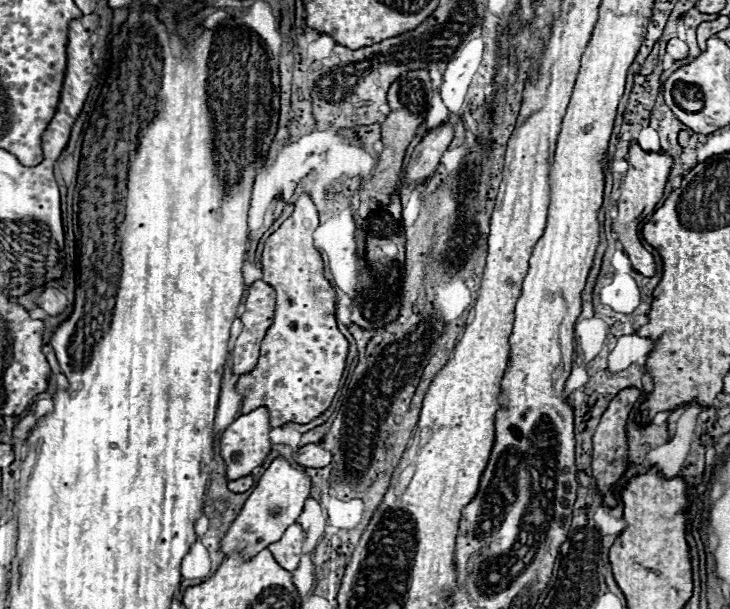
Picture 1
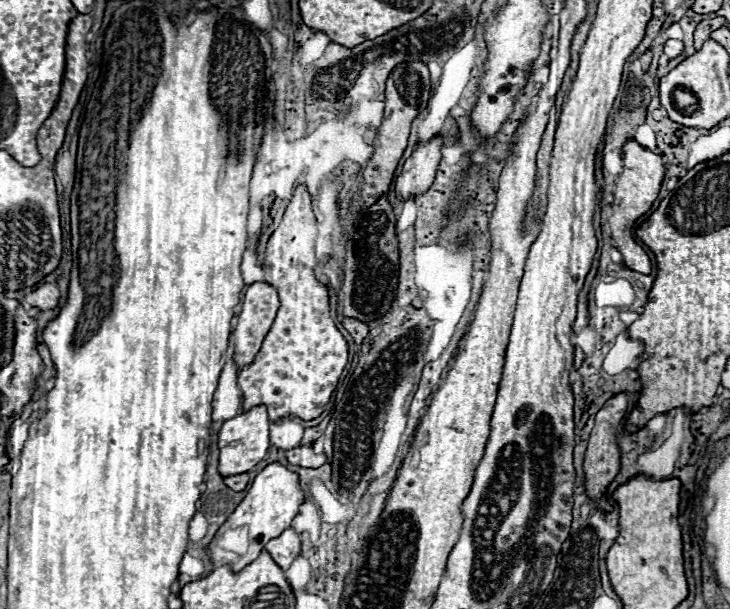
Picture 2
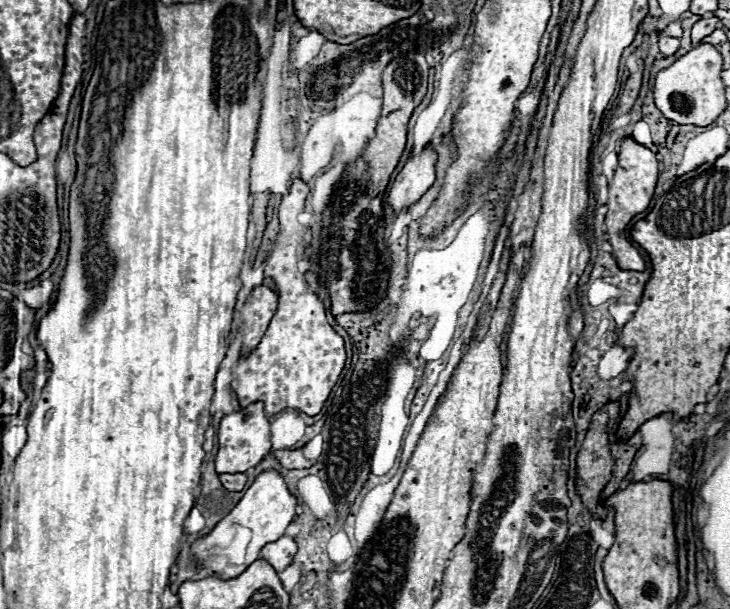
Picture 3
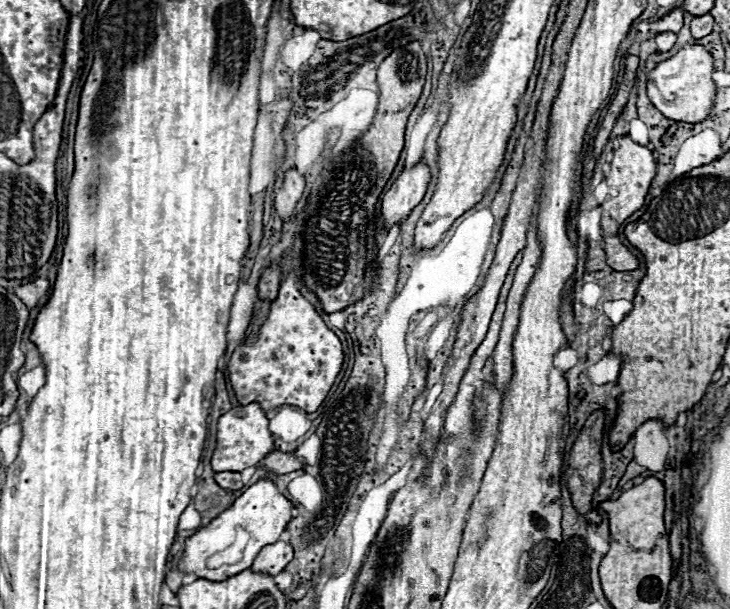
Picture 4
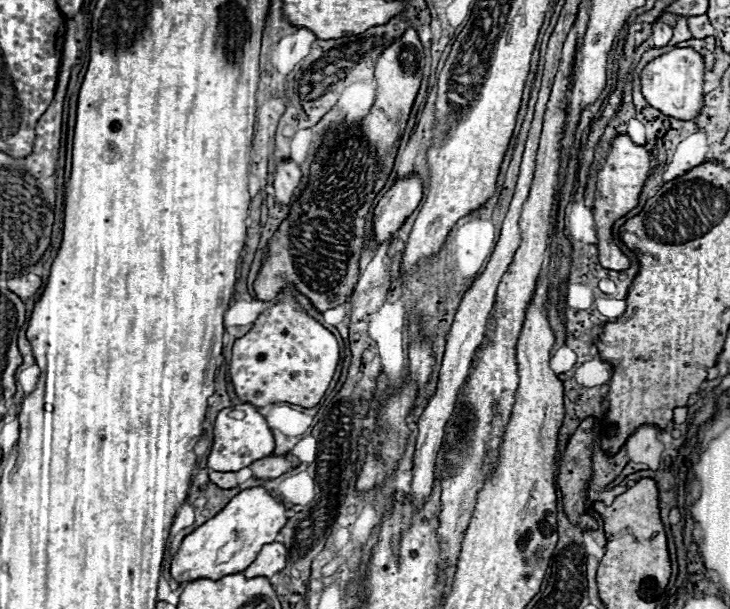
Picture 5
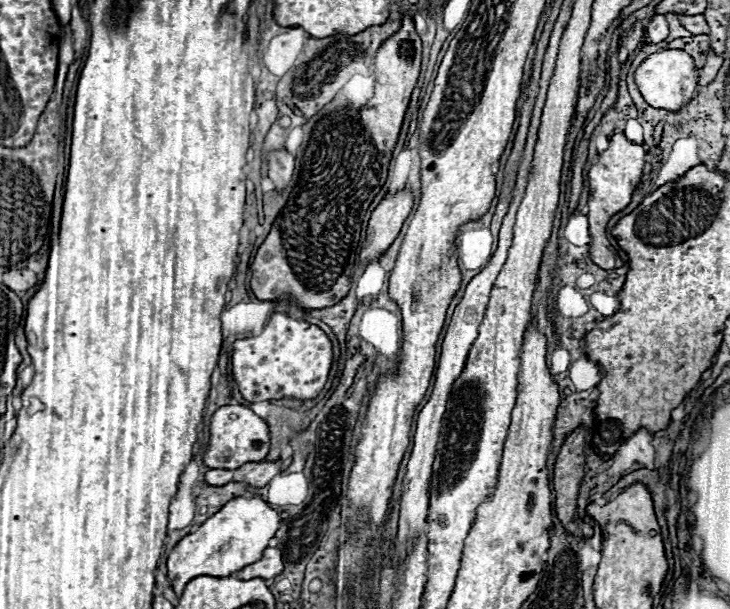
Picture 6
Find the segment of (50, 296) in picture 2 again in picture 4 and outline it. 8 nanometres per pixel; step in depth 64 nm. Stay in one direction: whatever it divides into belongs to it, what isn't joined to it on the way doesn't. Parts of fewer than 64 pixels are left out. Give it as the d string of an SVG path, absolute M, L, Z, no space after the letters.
M30 278L28 284L22 284L22 286L16 286L14 288L14 294L28 306L28 308L34 308L38 306L42 300L46 300L50 292L50 282L48 280L42 280L42 278Z

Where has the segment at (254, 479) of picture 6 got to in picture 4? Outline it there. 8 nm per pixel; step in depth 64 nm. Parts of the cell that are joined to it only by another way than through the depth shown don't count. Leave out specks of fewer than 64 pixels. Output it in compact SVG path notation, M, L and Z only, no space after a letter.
M272 450L258 466L264 466L268 472L274 472L274 474L286 474L286 472L302 470L306 464L294 452Z

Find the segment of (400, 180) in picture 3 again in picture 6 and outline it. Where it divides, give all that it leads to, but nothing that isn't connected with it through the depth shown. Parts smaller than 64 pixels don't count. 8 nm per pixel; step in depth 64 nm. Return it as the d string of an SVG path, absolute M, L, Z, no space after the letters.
M402 188L396 194L382 198L382 202L370 216L366 242L360 250L360 260L372 262L376 256L388 250L388 246L398 236L404 220L412 212L412 206L414 206L414 194L410 188Z

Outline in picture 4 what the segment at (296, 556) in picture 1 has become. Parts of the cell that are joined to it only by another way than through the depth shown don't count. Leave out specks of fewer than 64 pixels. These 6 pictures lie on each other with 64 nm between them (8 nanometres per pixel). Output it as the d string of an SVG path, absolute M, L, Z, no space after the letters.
M278 540L278 542L268 544L260 550L260 554L256 556L256 560L252 564L252 570L266 570L268 574L276 576L288 566L288 562L292 558L294 558L292 544L284 542L284 540Z

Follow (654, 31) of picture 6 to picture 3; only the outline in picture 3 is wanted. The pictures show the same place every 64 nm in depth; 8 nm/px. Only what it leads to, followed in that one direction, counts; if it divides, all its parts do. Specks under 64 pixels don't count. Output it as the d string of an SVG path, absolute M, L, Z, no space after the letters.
M660 38L660 50L664 56L672 56L676 54L680 48L680 40L678 38Z

